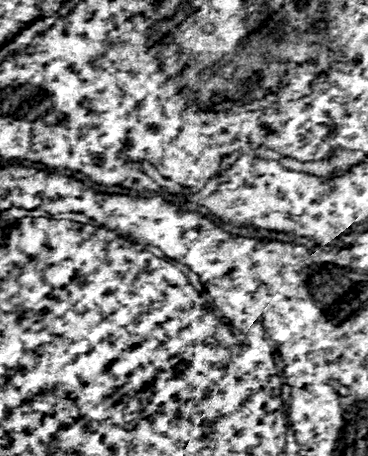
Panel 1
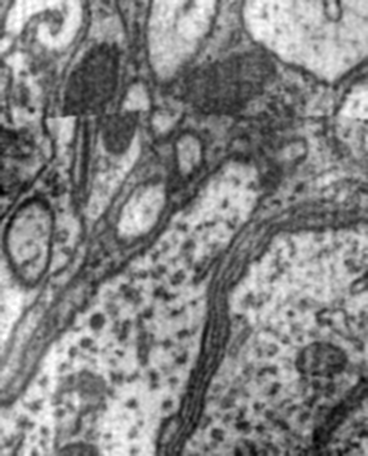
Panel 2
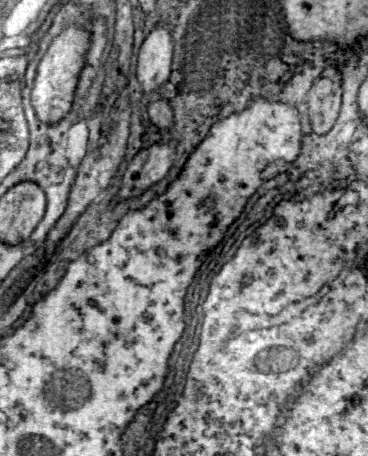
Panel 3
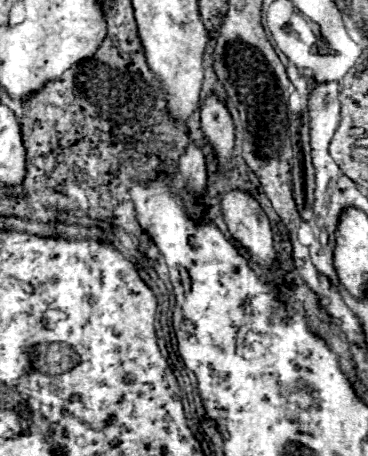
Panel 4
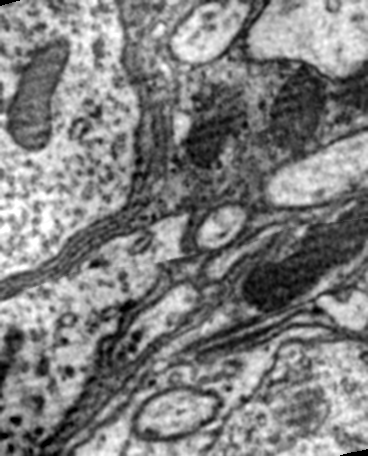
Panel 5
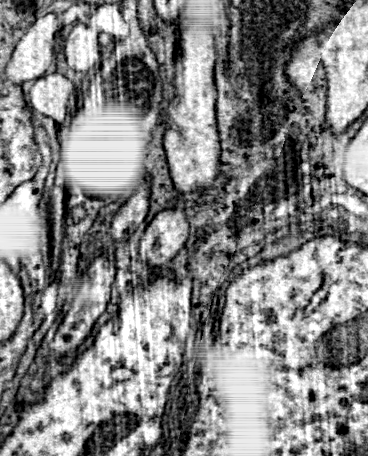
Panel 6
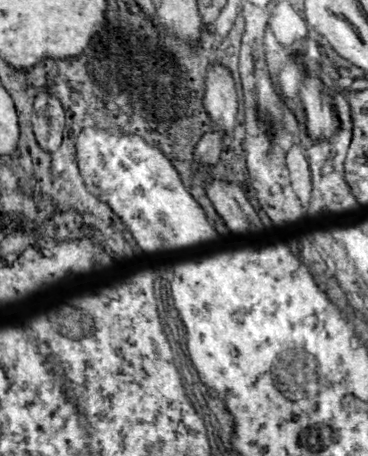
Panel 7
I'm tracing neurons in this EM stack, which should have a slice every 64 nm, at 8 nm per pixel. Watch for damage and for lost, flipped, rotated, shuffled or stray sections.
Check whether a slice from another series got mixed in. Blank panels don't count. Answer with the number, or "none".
1

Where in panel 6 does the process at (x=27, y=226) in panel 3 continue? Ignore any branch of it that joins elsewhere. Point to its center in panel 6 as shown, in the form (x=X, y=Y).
(x=0, y=301)

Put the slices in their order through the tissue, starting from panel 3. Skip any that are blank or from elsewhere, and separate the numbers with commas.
3, 7, 2, 4, 5, 6

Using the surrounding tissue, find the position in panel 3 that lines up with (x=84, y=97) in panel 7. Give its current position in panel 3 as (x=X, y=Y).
(x=287, y=83)

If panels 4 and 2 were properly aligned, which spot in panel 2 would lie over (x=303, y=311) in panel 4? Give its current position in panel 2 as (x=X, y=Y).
(x=81, y=312)

